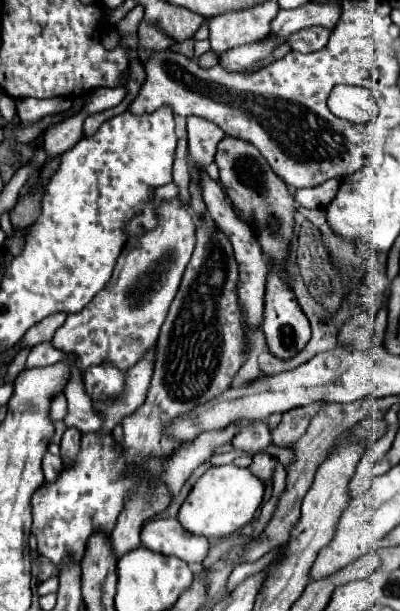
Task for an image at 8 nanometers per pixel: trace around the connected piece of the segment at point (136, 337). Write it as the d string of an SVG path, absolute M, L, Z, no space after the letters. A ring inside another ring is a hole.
M163 199L157 207L157 227L131 237L113 269L113 279L105 291L93 297L93 303L81 313L67 315L67 321L55 331L51 345L77 357L81 371L91 365L109 363L121 371L131 369L149 347L155 345L167 309L177 293L185 267L195 247L195 221L181 199Z

